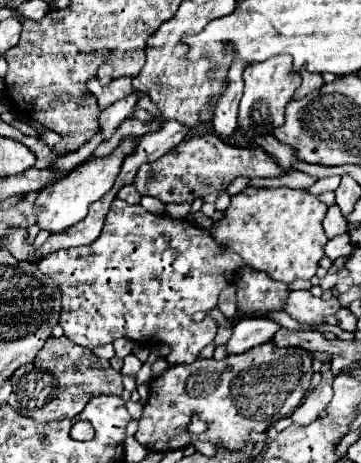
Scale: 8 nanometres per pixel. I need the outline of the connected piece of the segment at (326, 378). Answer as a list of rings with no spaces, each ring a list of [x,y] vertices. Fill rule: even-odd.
[[[323,362],[321,366],[321,382],[319,386],[305,398],[305,402],[299,406],[299,410],[295,410],[295,414],[291,414],[293,424],[301,424],[307,426],[311,420],[319,418],[319,414],[327,408],[327,404],[331,402],[331,384],[333,384],[333,372],[331,372],[331,364]]]

